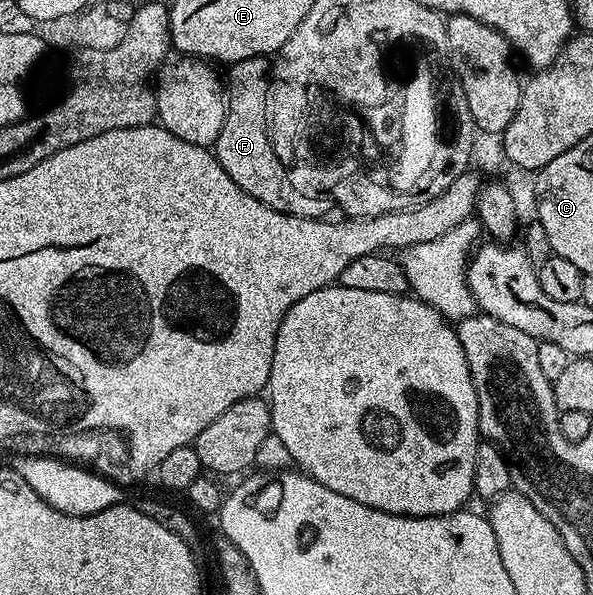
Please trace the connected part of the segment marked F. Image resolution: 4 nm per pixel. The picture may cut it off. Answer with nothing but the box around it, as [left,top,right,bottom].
[213,55,333,219]

